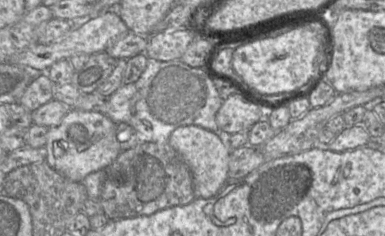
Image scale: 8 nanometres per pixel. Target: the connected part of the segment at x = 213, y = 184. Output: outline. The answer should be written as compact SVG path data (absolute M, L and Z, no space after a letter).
M196 125L181 126L171 133L168 144L190 169L196 198L213 197L228 180L230 149L214 132Z

